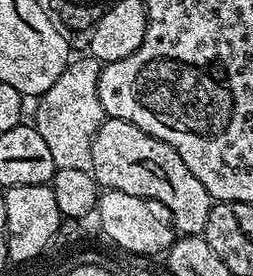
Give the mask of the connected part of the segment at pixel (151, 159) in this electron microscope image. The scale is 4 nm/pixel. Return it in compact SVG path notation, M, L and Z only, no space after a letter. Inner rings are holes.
M105 118L97 129L92 149L91 172L101 188L130 193L156 205L161 203L169 211L167 214L181 236L203 236L214 202L213 197L204 188L202 181L198 181L194 173L190 173L182 157L169 143L155 139L150 133L138 129L138 125L125 119Z

